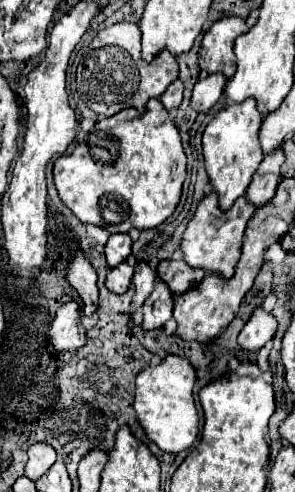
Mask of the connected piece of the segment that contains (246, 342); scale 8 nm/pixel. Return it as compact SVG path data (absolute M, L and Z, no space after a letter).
M257 307L239 333L239 345L247 351L259 351L269 339L273 339L275 329L277 329L275 317L267 313L263 307Z

